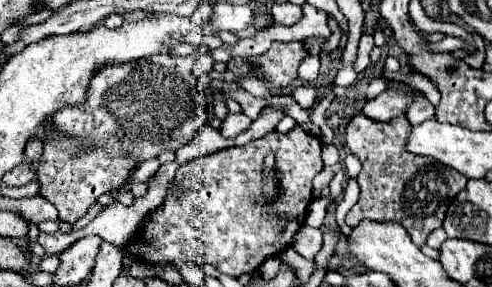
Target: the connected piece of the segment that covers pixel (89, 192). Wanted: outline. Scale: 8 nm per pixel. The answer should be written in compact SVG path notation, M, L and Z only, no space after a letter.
M145 56L133 64L105 64L89 82L89 96L83 106L61 108L53 114L53 124L61 134L73 134L81 142L95 142L95 150L73 156L61 152L49 140L43 156L35 164L39 174L39 196L59 210L59 220L75 224L95 204L95 200L127 182L139 162L159 156L163 150L177 150L191 142L195 132L207 122L205 102L193 74L197 56Z

